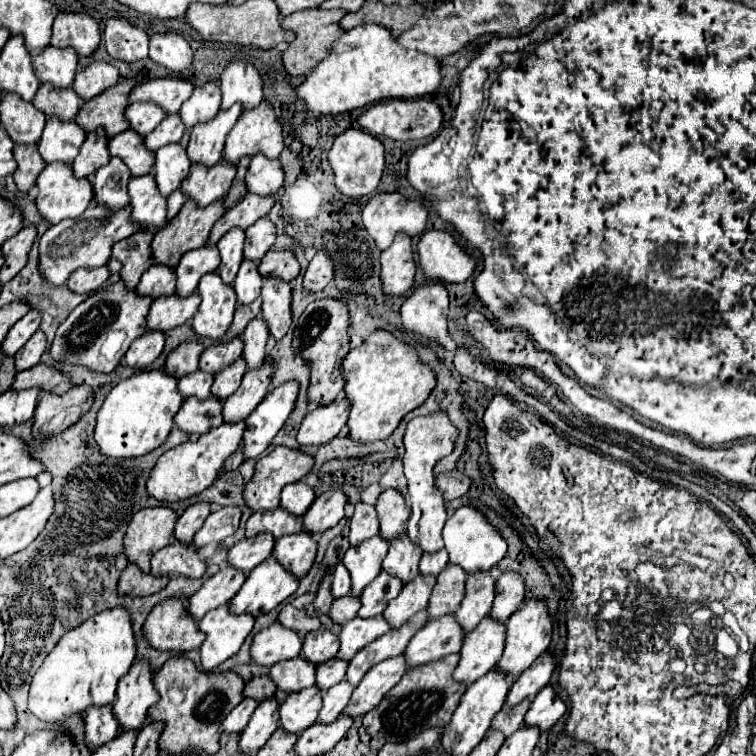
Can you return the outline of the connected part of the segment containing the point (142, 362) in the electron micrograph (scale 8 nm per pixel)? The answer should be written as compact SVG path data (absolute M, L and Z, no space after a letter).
M149 330L137 340L133 340L127 354L123 356L123 362L131 368L147 368L161 354L163 344L165 344L165 334L159 330Z

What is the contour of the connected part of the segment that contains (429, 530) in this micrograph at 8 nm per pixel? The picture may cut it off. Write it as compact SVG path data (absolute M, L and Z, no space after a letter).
M441 410L441 412L431 412L427 416L417 416L417 418L409 420L405 436L403 436L403 444L407 450L403 456L403 466L405 466L405 476L409 482L409 504L411 504L407 534L415 544L421 546L423 552L437 552L439 548L443 548L441 530L445 526L447 514L445 514L443 494L435 484L433 468L441 458L445 458L453 452L455 440L459 436L457 430L459 428L455 424L451 424L445 410Z

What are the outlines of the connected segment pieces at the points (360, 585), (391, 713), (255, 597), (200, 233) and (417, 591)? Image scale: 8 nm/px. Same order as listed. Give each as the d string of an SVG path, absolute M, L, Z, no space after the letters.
M377 534L369 540L363 540L359 546L351 546L345 552L343 564L347 566L353 580L351 594L361 596L365 586L373 582L373 578L381 572L381 564L387 548L389 548L389 542L381 534Z
M447 654L431 664L409 668L401 682L395 684L387 696L383 696L383 700L363 716L363 726L359 732L361 742L369 744L373 750L381 750L387 742L405 742L427 726L447 726L467 690L465 684L453 678L457 664L459 654Z
M269 556L249 572L241 590L231 598L231 608L233 612L251 612L257 618L287 600L297 588L299 580Z
M187 200L185 206L181 208L181 212L161 230L153 236L153 242L151 242L151 248L153 248L153 258L157 264L167 264L167 266L177 266L179 258L189 252L189 250L195 250L195 248L203 248L209 240L209 232L213 228L213 224L219 220L219 216L225 212L225 206L223 206L223 200L217 200L209 206L203 206L199 208L193 200Z
M419 574L409 584L405 584L401 594L397 598L393 598L387 606L387 610L383 612L383 616L387 618L391 628L401 628L401 624L405 624L405 620L409 620L409 616L427 608L433 586L435 586L433 574L427 574L427 576Z

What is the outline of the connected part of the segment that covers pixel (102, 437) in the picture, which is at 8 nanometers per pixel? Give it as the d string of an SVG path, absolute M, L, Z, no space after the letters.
M141 370L119 382L105 398L95 426L95 440L101 454L111 458L137 458L161 446L173 428L173 416L183 404L177 378L165 370Z

